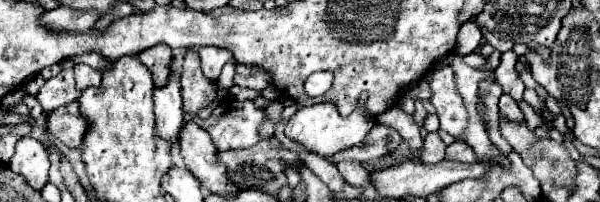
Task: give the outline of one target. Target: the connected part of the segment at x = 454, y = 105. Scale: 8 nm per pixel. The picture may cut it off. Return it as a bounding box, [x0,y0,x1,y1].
[430,66,468,140]

